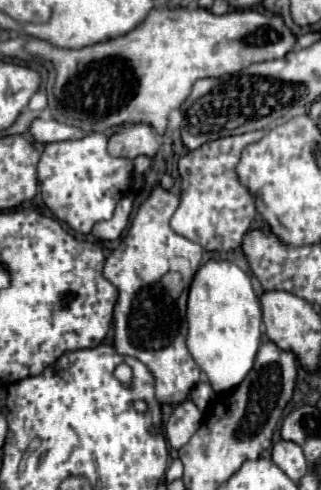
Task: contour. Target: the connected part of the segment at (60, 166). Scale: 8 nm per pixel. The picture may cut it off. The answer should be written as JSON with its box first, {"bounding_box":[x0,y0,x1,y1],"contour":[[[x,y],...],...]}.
{"bounding_box":[38,132,132,234],"contour":[[[102,132],[86,134],[80,140],[46,144],[38,162],[42,200],[60,222],[66,222],[74,232],[88,234],[96,222],[112,218],[116,202],[132,184],[132,170],[132,160],[108,154]]]}

